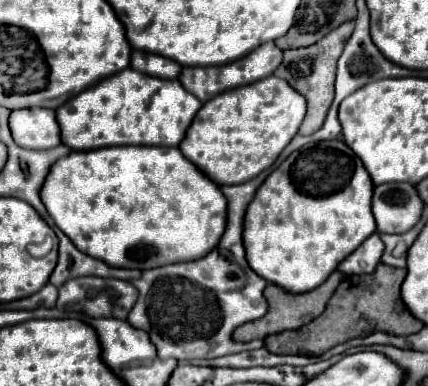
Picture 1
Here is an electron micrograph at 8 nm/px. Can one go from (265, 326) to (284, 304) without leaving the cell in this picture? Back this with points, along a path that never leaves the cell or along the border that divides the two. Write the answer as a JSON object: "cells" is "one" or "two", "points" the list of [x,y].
{"cells":"one","points":[[274,318]]}

